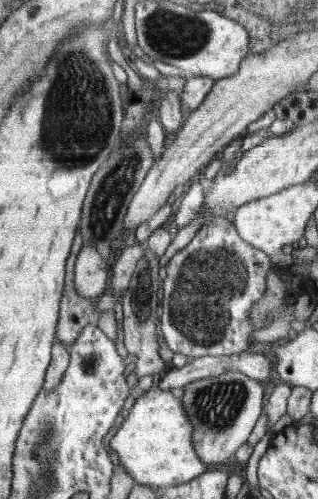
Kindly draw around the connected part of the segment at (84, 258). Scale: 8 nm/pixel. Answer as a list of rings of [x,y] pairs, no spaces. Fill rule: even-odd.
[[[97,244],[84,246],[76,261],[75,268],[75,285],[77,293],[87,299],[97,299],[107,289],[109,282],[109,270],[104,257],[97,251]]]

